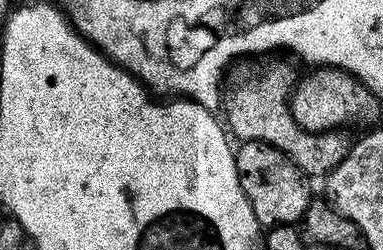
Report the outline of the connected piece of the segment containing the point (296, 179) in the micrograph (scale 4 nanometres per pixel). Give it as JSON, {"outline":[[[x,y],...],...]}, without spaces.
{"outline":[[[243,140],[237,145],[234,161],[238,175],[238,187],[244,190],[246,203],[252,206],[252,214],[256,214],[259,225],[263,229],[275,228],[277,224],[297,225],[302,215],[308,210],[312,193],[306,183],[307,177],[276,146],[268,146],[264,142]]]}

